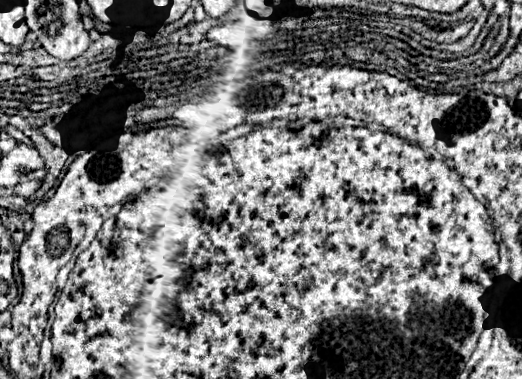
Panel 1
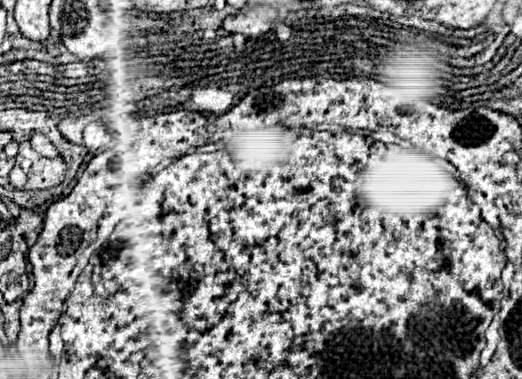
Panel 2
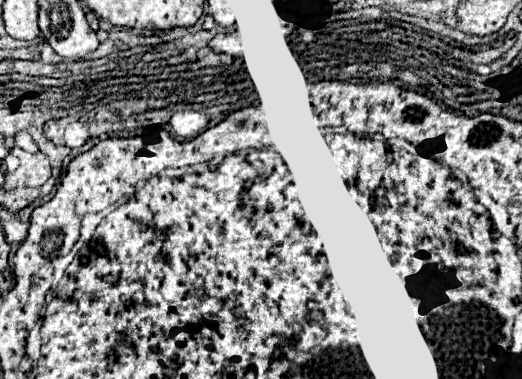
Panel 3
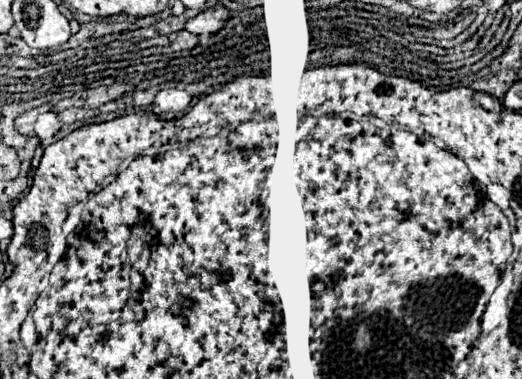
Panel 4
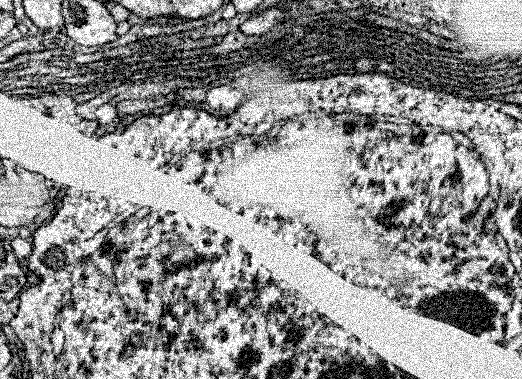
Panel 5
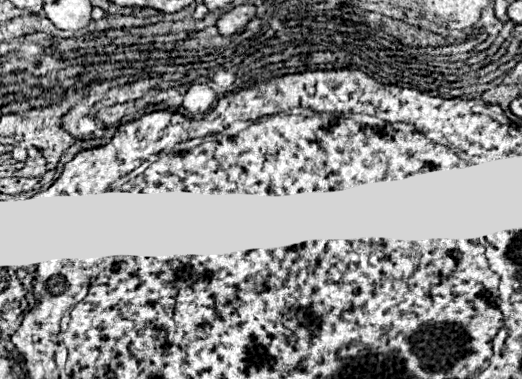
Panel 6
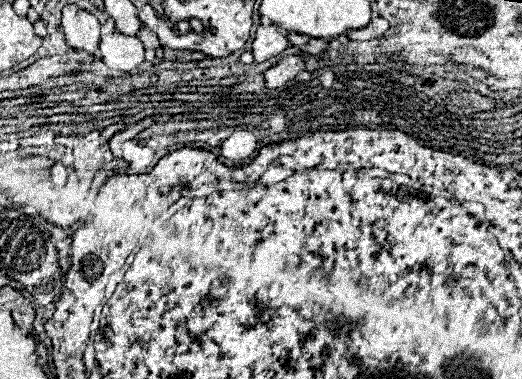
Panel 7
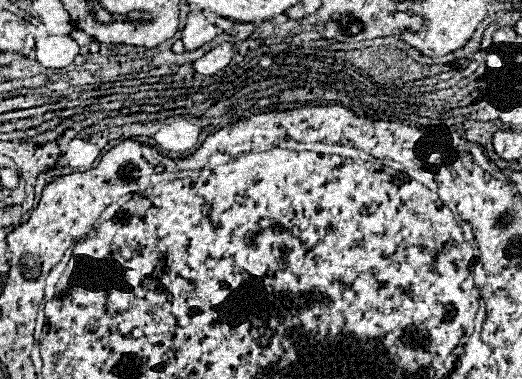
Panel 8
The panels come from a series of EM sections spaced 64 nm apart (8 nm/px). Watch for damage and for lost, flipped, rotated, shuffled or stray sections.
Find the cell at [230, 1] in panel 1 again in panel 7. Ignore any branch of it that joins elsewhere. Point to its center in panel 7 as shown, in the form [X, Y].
[269, 43]

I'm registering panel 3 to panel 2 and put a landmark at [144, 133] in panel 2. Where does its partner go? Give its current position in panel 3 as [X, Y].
[124, 151]

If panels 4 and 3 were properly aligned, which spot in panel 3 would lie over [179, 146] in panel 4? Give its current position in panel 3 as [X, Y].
[188, 173]

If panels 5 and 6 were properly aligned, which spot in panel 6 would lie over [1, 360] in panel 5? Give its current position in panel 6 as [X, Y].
[3, 376]

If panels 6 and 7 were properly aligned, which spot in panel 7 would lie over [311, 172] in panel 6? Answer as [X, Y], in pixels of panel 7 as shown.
[344, 226]

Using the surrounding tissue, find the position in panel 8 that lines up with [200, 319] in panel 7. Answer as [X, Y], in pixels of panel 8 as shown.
[142, 304]

